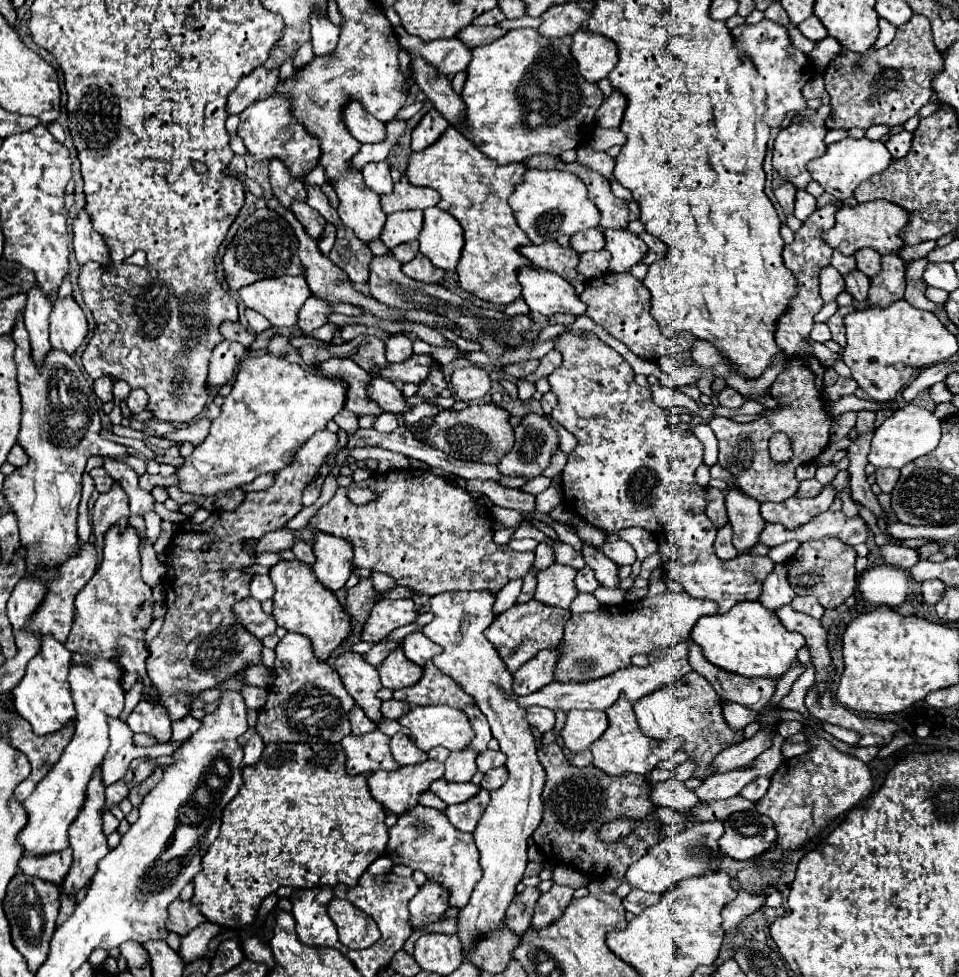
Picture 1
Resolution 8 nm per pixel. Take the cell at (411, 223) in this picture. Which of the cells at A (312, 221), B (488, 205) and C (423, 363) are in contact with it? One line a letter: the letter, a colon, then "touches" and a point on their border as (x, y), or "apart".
A: apart
B: apart
C: apart

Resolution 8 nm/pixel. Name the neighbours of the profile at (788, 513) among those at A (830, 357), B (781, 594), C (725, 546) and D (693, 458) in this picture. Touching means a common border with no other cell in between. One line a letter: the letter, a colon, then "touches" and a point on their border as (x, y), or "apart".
A: apart
B: apart
C: apart
D: apart

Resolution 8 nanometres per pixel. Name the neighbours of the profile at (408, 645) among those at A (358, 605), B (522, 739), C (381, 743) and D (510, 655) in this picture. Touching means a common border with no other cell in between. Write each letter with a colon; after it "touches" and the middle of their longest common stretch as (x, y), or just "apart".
A: apart
B: touches (433, 642)
C: apart
D: apart

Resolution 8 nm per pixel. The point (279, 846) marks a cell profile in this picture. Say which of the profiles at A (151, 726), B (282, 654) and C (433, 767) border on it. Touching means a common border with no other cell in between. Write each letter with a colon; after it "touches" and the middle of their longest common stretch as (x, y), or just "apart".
A: apart
B: touches (303, 742)
C: touches (373, 796)

